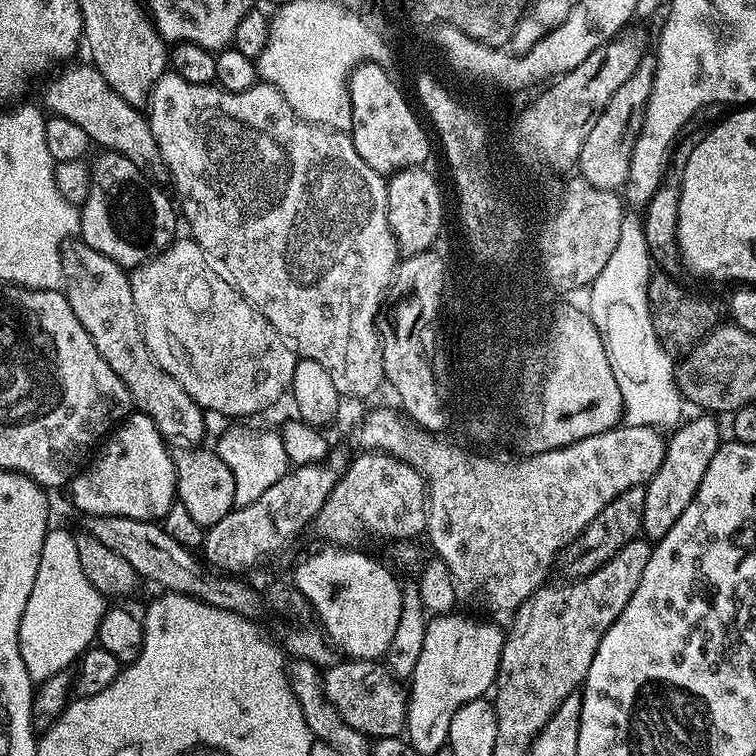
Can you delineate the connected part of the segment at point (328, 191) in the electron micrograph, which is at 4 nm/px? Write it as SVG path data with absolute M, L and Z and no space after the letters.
M171 70L165 71L164 75L158 78L154 90L148 96L146 115L148 126L160 151L161 165L165 169L168 167L168 172L172 175L172 184L176 187L174 196L178 201L183 223L185 220L192 231L189 232L191 239L195 240L198 246L202 246L202 250L207 252L213 261L218 262L223 275L227 276L238 291L268 319L270 326L274 326L274 330L278 330L278 334L284 336L292 345L297 357L313 360L330 370L330 378L334 378L334 386L341 397L374 395L380 384L382 388L385 383L384 358L380 349L382 332L378 327L378 317L386 300L384 295L389 295L398 272L398 249L394 234L390 230L390 218L386 210L388 185L385 177L370 170L370 166L362 162L358 150L354 150L351 135L348 132L338 132L335 128L324 128L321 124L301 120L290 106L290 102L286 102L284 95L272 84L257 82L250 90L228 92L215 83L186 82L186 78Z

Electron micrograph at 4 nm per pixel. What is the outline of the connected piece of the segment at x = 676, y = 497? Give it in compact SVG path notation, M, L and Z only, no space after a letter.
M700 414L700 417L679 425L667 439L662 466L644 486L646 499L642 506L642 532L649 541L655 542L670 534L670 526L682 518L682 510L686 510L697 493L710 459L722 443L715 420L711 415Z

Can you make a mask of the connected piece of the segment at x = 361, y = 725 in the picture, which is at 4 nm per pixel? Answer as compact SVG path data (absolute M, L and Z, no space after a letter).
M341 659L322 672L326 698L342 718L369 738L400 736L408 723L408 693L383 663L374 660Z

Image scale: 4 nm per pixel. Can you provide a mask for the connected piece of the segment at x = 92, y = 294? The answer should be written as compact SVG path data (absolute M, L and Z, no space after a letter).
M68 242L63 245L62 270L64 271L62 291L68 297L70 310L74 310L74 318L78 318L78 322L82 322L86 334L90 334L90 338L94 342L98 354L102 354L106 366L110 366L110 370L114 370L114 374L118 374L118 378L122 378L126 390L130 390L133 405L152 419L154 426L158 426L165 441L173 449L195 448L203 445L205 443L205 409L196 404L194 398L190 398L190 394L186 394L186 390L182 390L179 382L170 374L166 374L166 370L162 370L162 366L158 366L154 354L150 354L134 306L134 294L129 273L120 268L118 262L106 258L106 254L98 254L98 250L86 246L83 242Z

